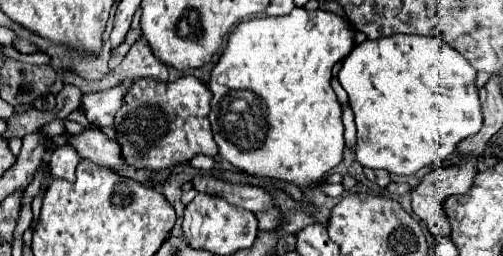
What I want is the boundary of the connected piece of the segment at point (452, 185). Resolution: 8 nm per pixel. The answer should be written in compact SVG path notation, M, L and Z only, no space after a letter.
M467 157L463 165L455 165L455 167L445 167L439 171L431 171L423 177L423 181L417 185L417 189L411 191L411 209L413 213L425 221L425 225L429 227L429 231L441 239L441 237L449 237L451 227L449 227L449 219L445 217L445 213L441 211L441 201L453 193L467 193L473 185L473 177L477 175L477 157Z

